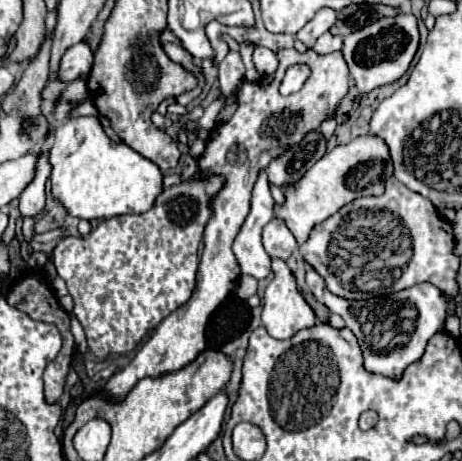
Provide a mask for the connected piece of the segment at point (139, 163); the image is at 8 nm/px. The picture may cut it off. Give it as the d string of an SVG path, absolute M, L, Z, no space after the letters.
M80 116L68 118L54 132L54 146L50 150L50 182L52 182L52 198L58 200L70 216L84 220L104 220L120 214L142 214L152 208L156 196L162 192L162 172L154 162L148 162L144 156L136 154L124 142L112 142L104 128L98 122L98 116Z

